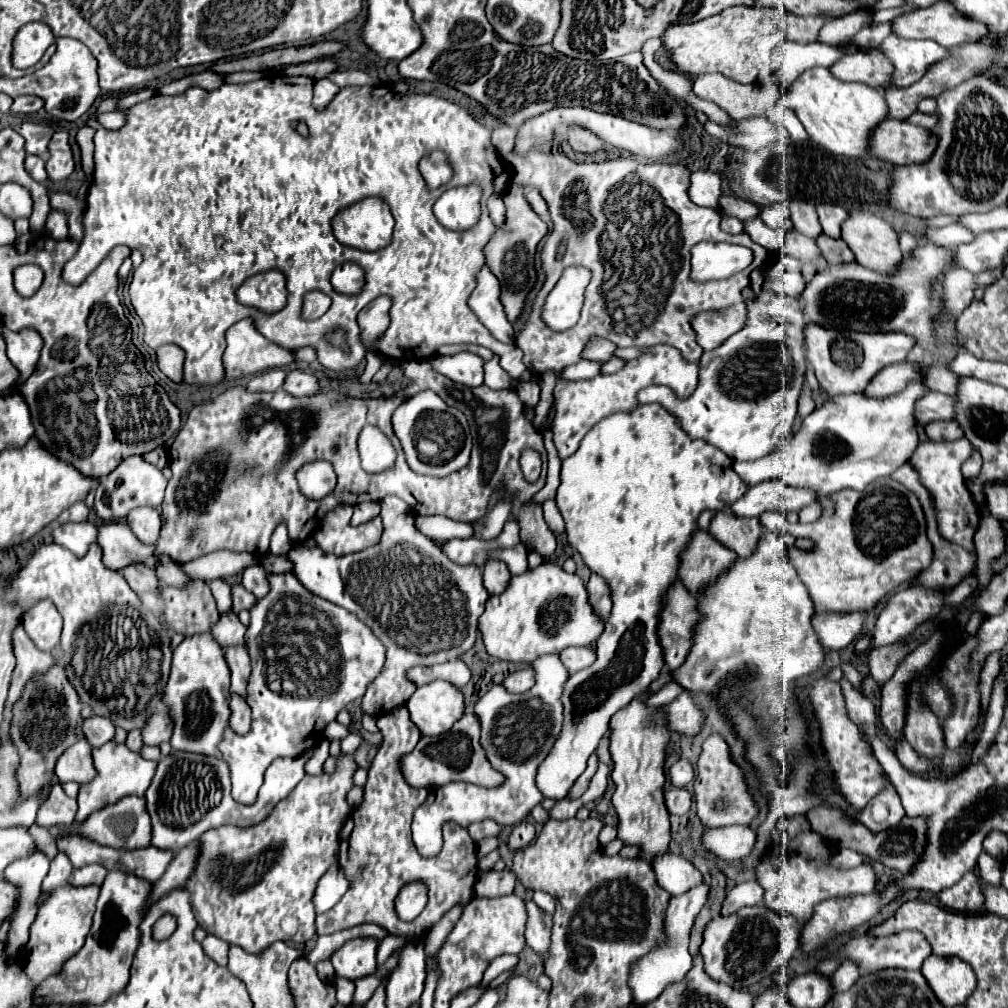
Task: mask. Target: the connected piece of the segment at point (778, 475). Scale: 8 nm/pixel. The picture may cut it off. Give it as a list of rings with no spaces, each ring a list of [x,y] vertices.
[[[922,378],[910,380],[902,392],[896,392],[886,398],[868,398],[862,392],[856,394],[838,394],[820,404],[810,416],[804,418],[800,430],[794,436],[782,440],[782,448],[776,448],[768,456],[754,462],[734,462],[736,474],[748,484],[760,484],[766,480],[782,480],[790,488],[812,490],[818,498],[830,496],[840,490],[864,490],[870,482],[882,476],[890,476],[900,468],[918,446],[918,432],[914,420],[914,404],[926,396],[930,390]]]

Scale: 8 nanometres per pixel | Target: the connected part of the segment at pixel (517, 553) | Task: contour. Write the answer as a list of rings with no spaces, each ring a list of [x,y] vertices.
[[[516,544],[512,548],[500,548],[500,550],[490,550],[486,560],[492,560],[492,558],[498,558],[502,562],[508,564],[510,572],[514,576],[518,574],[524,574],[528,570],[528,562],[526,562],[526,546],[524,544]]]

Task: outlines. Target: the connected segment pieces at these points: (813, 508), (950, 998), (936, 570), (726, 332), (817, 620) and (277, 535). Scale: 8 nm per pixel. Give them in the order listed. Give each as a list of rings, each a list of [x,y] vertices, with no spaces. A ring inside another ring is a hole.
[[[812,502],[800,510],[800,522],[816,522],[820,518],[820,502]]]
[[[928,956],[922,964],[922,974],[926,976],[930,988],[934,990],[934,994],[938,994],[938,1000],[944,1006],[964,1004],[976,988],[976,974],[972,966],[956,956]]]
[[[928,510],[928,538],[934,546],[934,560],[930,568],[918,576],[920,586],[934,586],[938,590],[954,588],[966,574],[976,570],[976,554],[940,536],[934,510]]]
[[[730,306],[726,310],[714,310],[714,312],[702,312],[694,318],[692,326],[696,330],[696,342],[702,346],[704,352],[714,350],[718,344],[722,344],[728,336],[742,330],[746,322],[746,310],[740,310],[736,306]]]
[[[856,610],[852,614],[816,614],[812,622],[824,648],[842,650],[864,632],[866,616],[866,610]]]
[[[280,524],[280,526],[274,530],[274,534],[272,534],[270,552],[272,552],[272,554],[276,554],[276,556],[282,556],[282,554],[286,554],[290,548],[292,548],[292,542],[290,542],[290,538],[288,538],[286,526],[282,526],[282,524]]]

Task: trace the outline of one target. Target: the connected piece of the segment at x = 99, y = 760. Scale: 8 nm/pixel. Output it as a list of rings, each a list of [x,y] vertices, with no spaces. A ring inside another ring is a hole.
[[[108,742],[100,748],[94,748],[94,766],[98,770],[96,778],[90,784],[80,786],[78,812],[76,812],[74,824],[82,824],[92,812],[102,810],[110,804],[116,804],[124,796],[130,796],[130,794],[144,796],[144,792],[148,790],[148,786],[154,778],[154,772],[156,772],[156,762],[144,760],[138,752],[132,752],[124,744],[118,744],[118,742]]]

